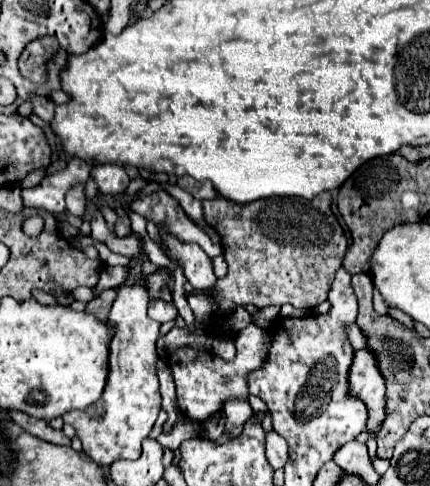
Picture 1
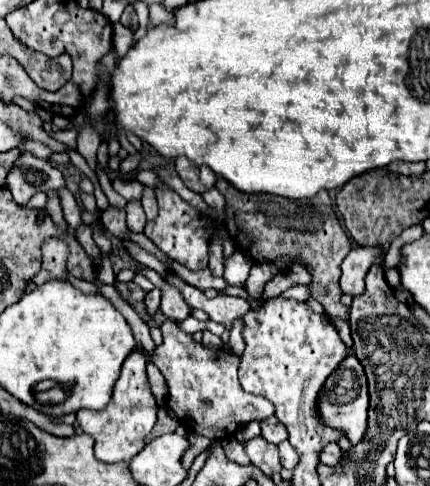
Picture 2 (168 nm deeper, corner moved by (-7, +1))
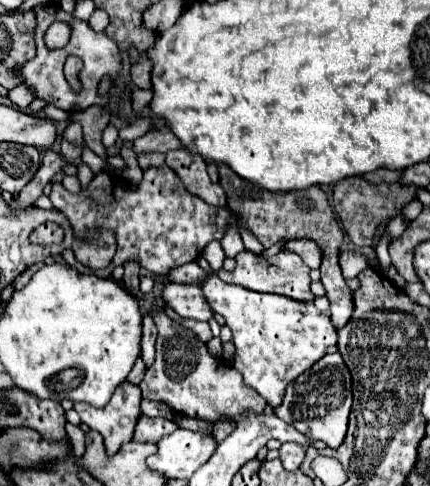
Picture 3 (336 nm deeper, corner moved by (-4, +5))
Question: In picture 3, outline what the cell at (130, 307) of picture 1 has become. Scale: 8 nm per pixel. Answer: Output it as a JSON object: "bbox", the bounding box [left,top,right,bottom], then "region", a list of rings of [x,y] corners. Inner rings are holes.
{"bbox":[75,382,141,452],"region":[[[121,382],[107,406],[92,409],[86,403],[77,402],[75,410],[91,430],[97,430],[105,440],[107,452],[117,452],[123,442],[133,440],[135,426],[141,416],[141,390],[137,384]]]}

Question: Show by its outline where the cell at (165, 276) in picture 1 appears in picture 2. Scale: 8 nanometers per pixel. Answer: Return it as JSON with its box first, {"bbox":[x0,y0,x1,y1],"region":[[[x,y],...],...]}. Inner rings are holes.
{"bbox":[144,288,160,318],"region":[[[154,288],[152,292],[148,292],[148,294],[146,294],[146,298],[144,298],[144,304],[146,304],[148,318],[150,318],[150,316],[154,316],[154,314],[156,314],[156,310],[158,310],[158,306],[160,306],[160,290],[158,290],[158,288]]]}

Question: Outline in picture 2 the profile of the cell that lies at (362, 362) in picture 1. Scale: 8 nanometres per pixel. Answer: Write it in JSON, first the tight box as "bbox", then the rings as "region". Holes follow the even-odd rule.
{"bbox":[316,354,368,446],"region":[[[348,354],[344,362],[328,376],[324,382],[324,390],[320,390],[318,406],[316,406],[318,418],[332,430],[340,430],[342,436],[348,438],[348,442],[354,446],[362,440],[366,432],[366,420],[368,420],[368,384],[364,376],[362,364],[356,360],[354,354]]]}

